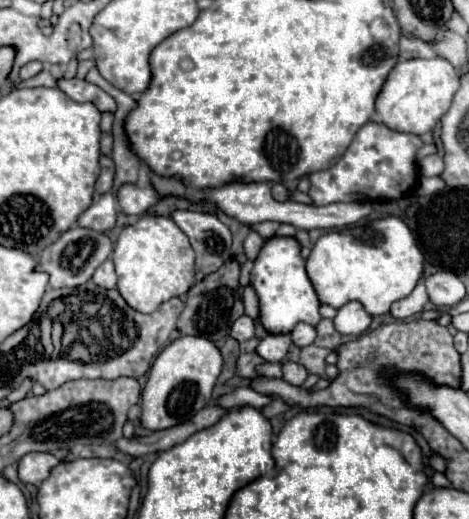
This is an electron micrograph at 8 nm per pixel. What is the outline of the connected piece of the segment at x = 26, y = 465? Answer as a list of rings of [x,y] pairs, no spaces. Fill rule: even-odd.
[[[29,452],[19,460],[19,480],[25,484],[39,484],[57,464],[59,460],[49,452]]]

